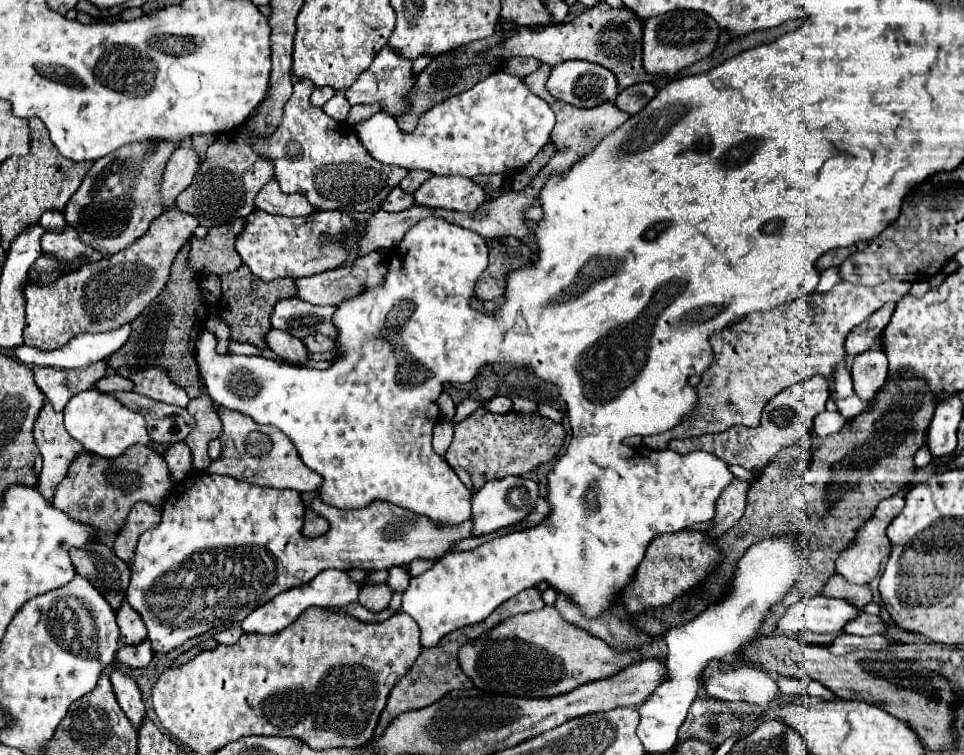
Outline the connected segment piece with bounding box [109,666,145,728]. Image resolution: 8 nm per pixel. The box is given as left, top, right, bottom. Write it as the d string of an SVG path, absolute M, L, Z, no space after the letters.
M113 666L109 670L109 676L111 676L113 692L117 696L119 706L123 708L123 712L127 714L127 718L131 720L131 724L135 728L139 728L141 720L145 718L145 706L143 706L143 700L141 700L141 692L137 688L137 682L129 674L121 672L117 666Z

